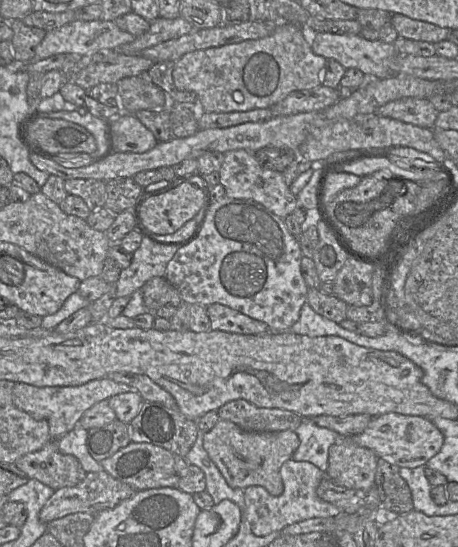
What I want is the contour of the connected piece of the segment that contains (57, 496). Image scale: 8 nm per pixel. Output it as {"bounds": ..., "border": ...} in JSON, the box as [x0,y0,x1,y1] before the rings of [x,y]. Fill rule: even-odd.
{"bounds":[39,469,136,523],"border":[[[103,469],[97,472],[88,472],[84,480],[77,485],[55,490],[54,494],[42,507],[39,519],[43,523],[49,523],[52,520],[74,513],[97,514],[105,509],[115,507],[125,499],[131,498],[136,492],[134,488],[114,478]]]}

